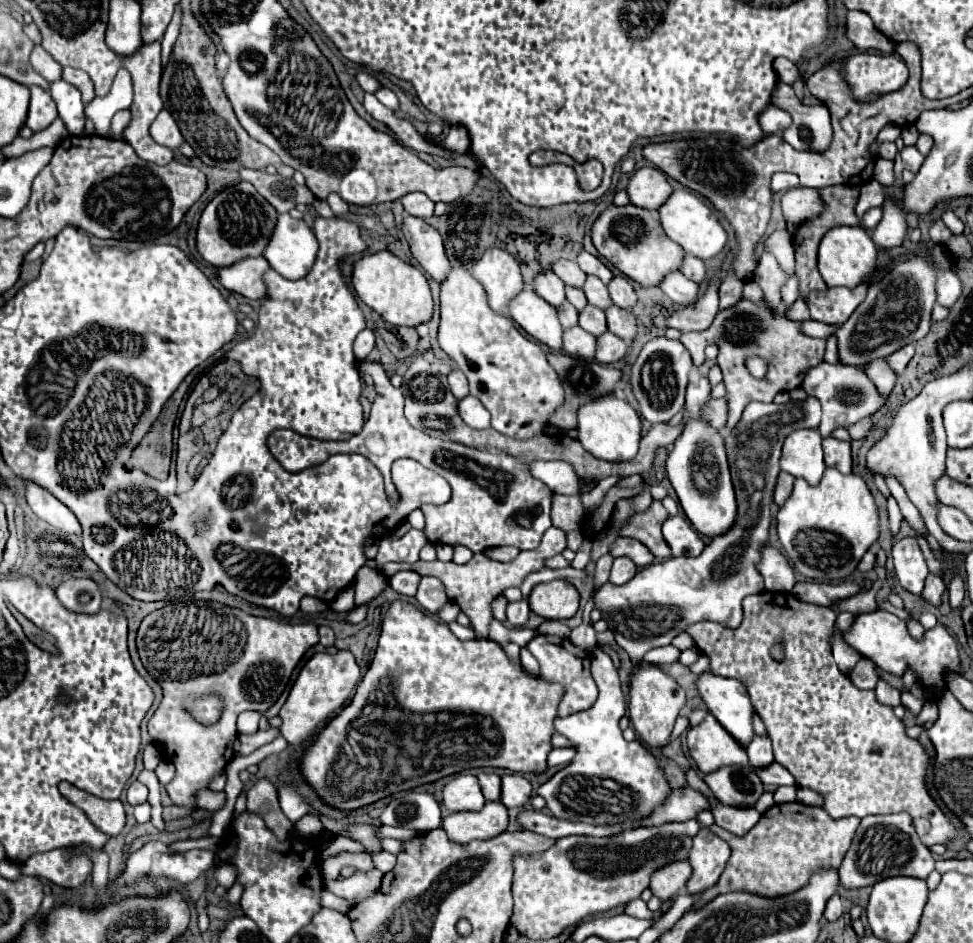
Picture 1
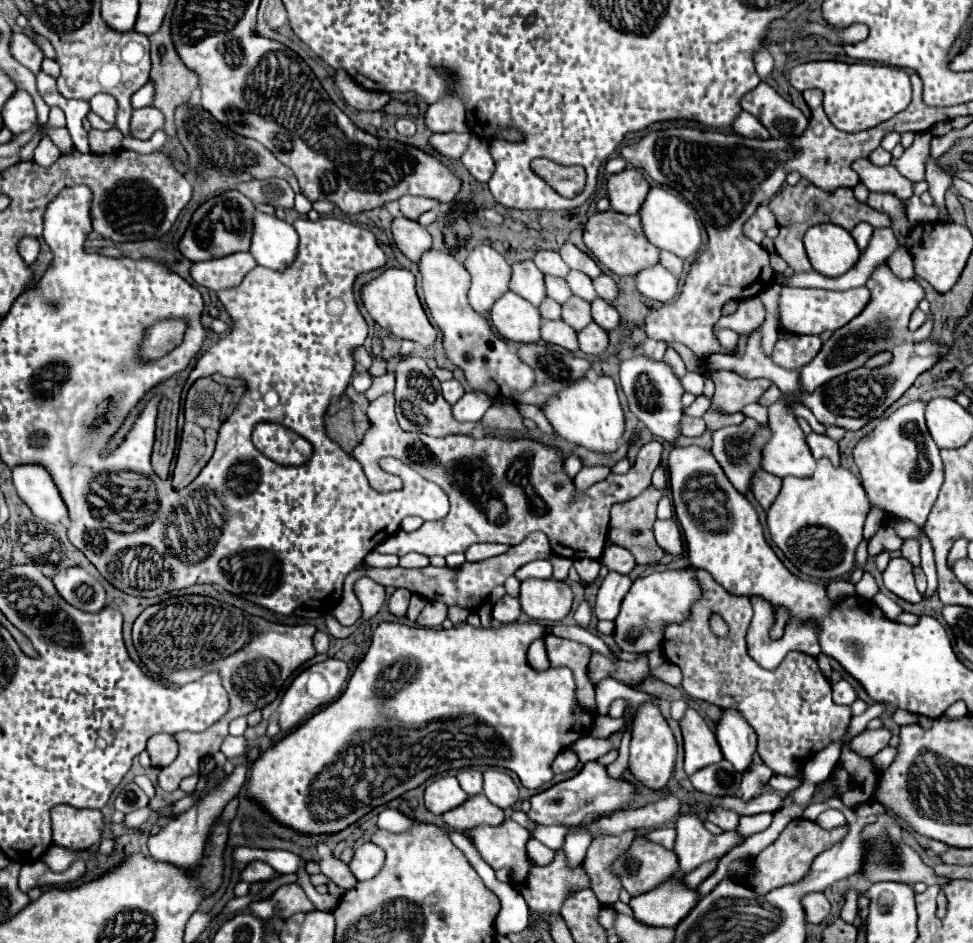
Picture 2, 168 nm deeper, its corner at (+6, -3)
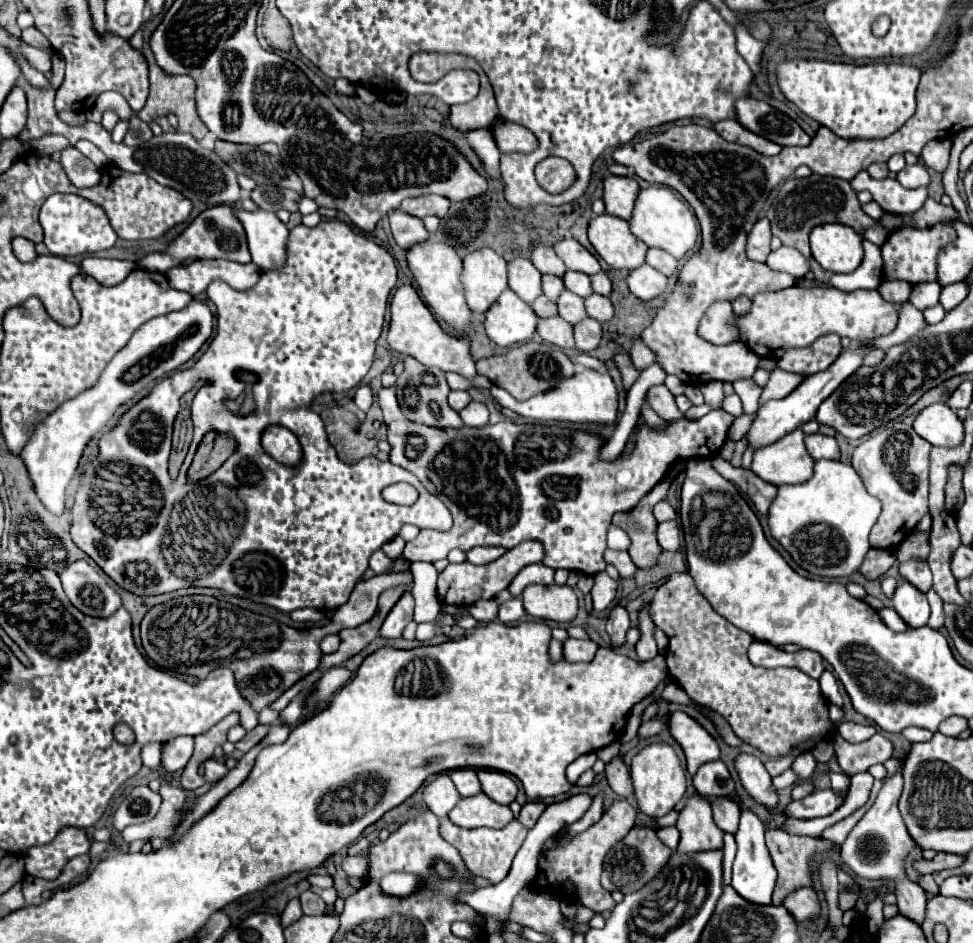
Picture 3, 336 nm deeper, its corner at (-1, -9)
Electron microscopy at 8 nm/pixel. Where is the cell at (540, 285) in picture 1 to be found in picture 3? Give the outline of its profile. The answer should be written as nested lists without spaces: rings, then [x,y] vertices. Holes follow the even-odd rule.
[[[529,258],[509,260],[509,288],[527,304],[533,304],[535,298],[543,294],[541,290],[541,272],[533,266]]]

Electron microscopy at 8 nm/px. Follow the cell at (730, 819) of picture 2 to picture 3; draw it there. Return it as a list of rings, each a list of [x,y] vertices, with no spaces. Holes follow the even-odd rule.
[[[731,800],[713,802],[713,820],[723,832],[735,834],[739,828],[739,806]]]

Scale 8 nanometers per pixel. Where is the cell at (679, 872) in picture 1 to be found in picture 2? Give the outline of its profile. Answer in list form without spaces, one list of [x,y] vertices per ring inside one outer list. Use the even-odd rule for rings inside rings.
[[[634,838],[628,852],[620,860],[614,860],[610,868],[620,878],[622,888],[630,896],[638,896],[674,876],[678,860],[672,850],[660,848],[660,844],[652,844],[650,840]]]

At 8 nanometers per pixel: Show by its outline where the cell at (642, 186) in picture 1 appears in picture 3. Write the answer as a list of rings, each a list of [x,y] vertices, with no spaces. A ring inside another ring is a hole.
[[[607,176],[603,182],[603,202],[607,214],[629,220],[639,196],[639,184],[629,176]]]

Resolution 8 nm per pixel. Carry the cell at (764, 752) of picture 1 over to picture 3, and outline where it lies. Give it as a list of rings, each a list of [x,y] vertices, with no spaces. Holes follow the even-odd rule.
[[[741,806],[741,822],[739,822],[739,830],[735,834],[737,856],[733,862],[731,886],[737,890],[737,894],[741,894],[745,900],[755,902],[755,904],[771,904],[771,894],[773,894],[773,886],[777,880],[777,870],[771,862],[763,834],[765,834],[765,826],[759,820],[759,816],[751,808]]]

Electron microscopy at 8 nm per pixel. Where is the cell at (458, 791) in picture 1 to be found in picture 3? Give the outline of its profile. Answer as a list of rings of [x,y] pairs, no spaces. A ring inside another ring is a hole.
[[[439,774],[433,782],[425,786],[423,800],[435,816],[447,816],[455,808],[455,804],[461,800],[461,794],[457,792],[449,774]]]

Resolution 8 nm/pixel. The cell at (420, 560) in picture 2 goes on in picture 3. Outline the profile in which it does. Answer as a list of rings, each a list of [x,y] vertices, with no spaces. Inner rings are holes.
[[[411,562],[409,572],[413,574],[413,598],[415,598],[415,616],[413,620],[417,624],[435,620],[441,612],[441,602],[435,594],[435,582],[437,582],[437,570],[429,562]]]

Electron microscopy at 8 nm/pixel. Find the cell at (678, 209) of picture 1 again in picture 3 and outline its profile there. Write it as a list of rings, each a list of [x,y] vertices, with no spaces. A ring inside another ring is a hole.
[[[649,186],[641,190],[629,224],[631,232],[649,248],[661,248],[677,260],[685,260],[699,244],[699,224],[695,212],[676,190],[668,186]]]

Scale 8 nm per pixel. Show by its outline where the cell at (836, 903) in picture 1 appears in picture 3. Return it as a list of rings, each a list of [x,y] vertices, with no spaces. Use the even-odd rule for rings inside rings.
[[[813,888],[795,890],[793,894],[789,894],[785,898],[783,904],[787,906],[787,910],[791,910],[791,914],[795,916],[795,920],[799,920],[799,922],[817,918],[821,914],[819,898],[817,898],[817,892]]]

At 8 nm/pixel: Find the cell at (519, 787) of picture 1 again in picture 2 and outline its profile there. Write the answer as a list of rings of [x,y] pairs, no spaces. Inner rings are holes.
[[[488,768],[488,770],[484,770],[482,776],[484,776],[484,794],[494,806],[506,810],[516,804],[518,786],[514,784],[514,780],[506,772]]]

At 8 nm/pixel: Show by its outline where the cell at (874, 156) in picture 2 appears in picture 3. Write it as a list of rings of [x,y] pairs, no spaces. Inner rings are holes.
[[[885,162],[871,164],[871,166],[867,168],[867,172],[869,172],[869,176],[871,176],[871,178],[875,178],[875,180],[885,180],[885,178],[889,176],[889,168],[887,168],[887,164],[885,164]]]

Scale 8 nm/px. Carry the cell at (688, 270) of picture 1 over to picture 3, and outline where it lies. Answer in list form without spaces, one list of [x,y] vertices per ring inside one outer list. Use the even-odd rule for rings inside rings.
[[[649,248],[647,264],[657,268],[659,272],[663,272],[665,276],[673,276],[679,270],[679,260],[675,260],[671,254],[667,254],[663,250],[657,250],[657,248]]]

